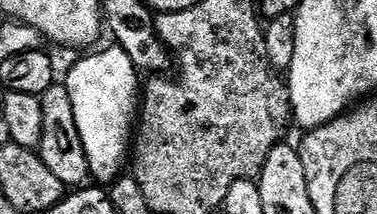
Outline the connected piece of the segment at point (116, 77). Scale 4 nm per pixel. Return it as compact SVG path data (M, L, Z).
M110 47L102 53L93 53L73 65L73 70L63 77L63 84L71 95L71 107L75 107L75 127L79 127L81 142L88 157L89 172L97 183L112 183L122 176L124 167L131 157L131 142L135 137L135 118L139 113L139 89L137 93L139 71L122 49Z

